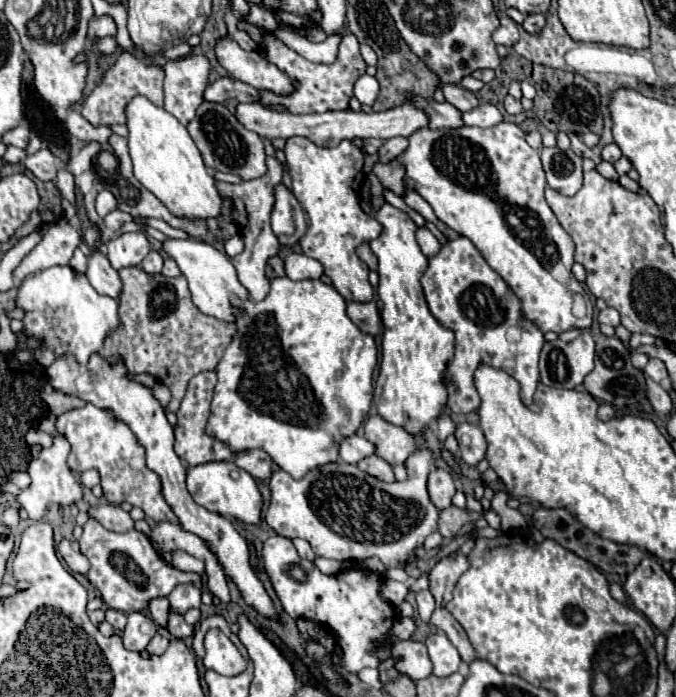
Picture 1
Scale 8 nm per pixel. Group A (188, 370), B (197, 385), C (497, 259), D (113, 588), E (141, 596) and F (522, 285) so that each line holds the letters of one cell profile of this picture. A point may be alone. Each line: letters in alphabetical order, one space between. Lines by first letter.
A
B
C F
D E

